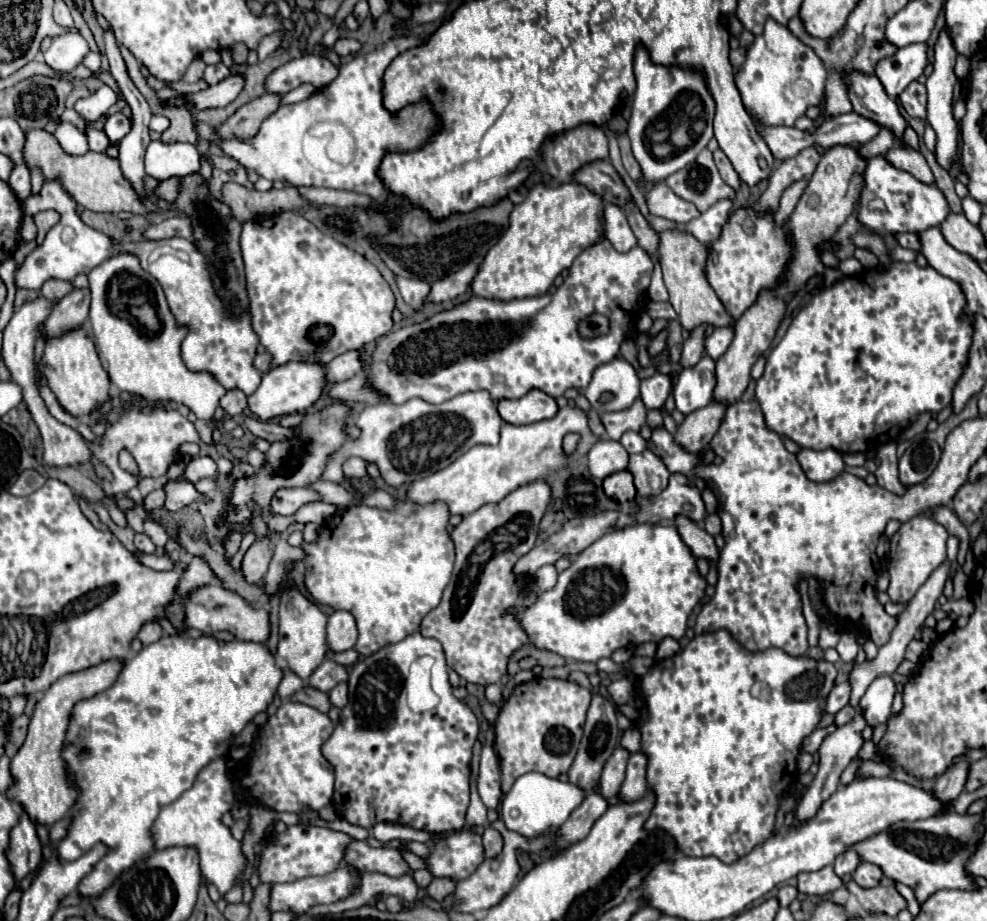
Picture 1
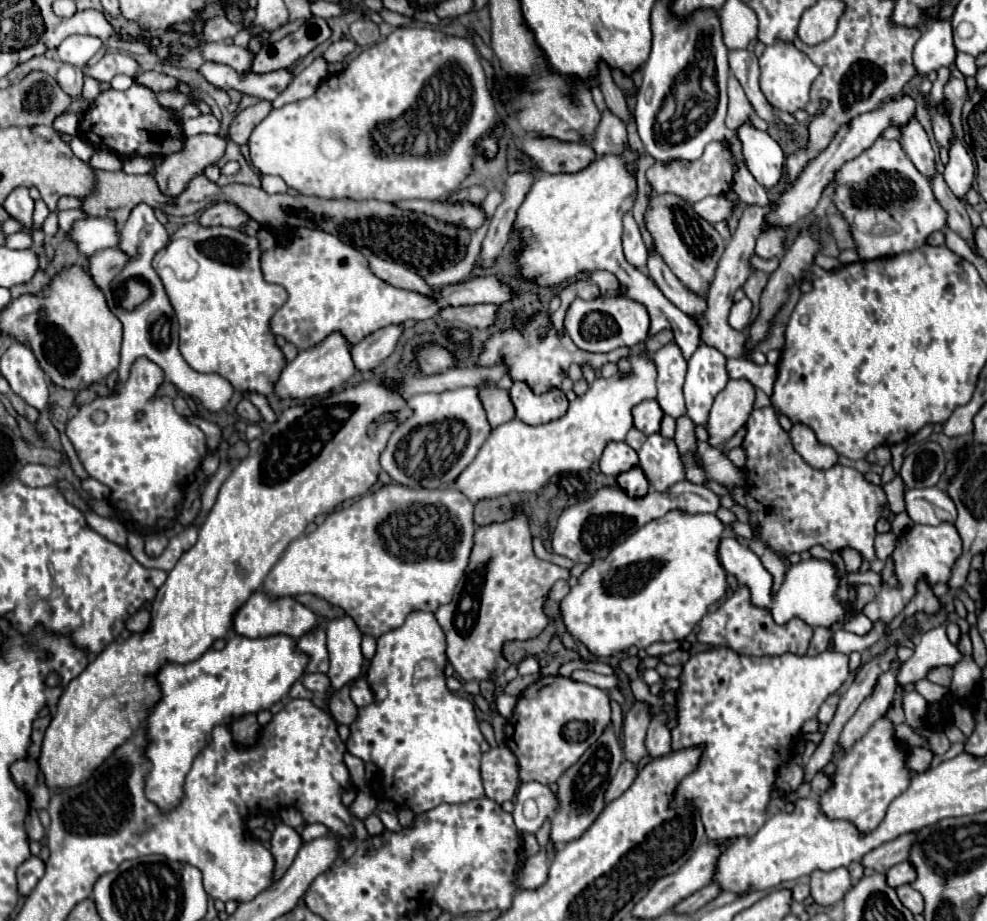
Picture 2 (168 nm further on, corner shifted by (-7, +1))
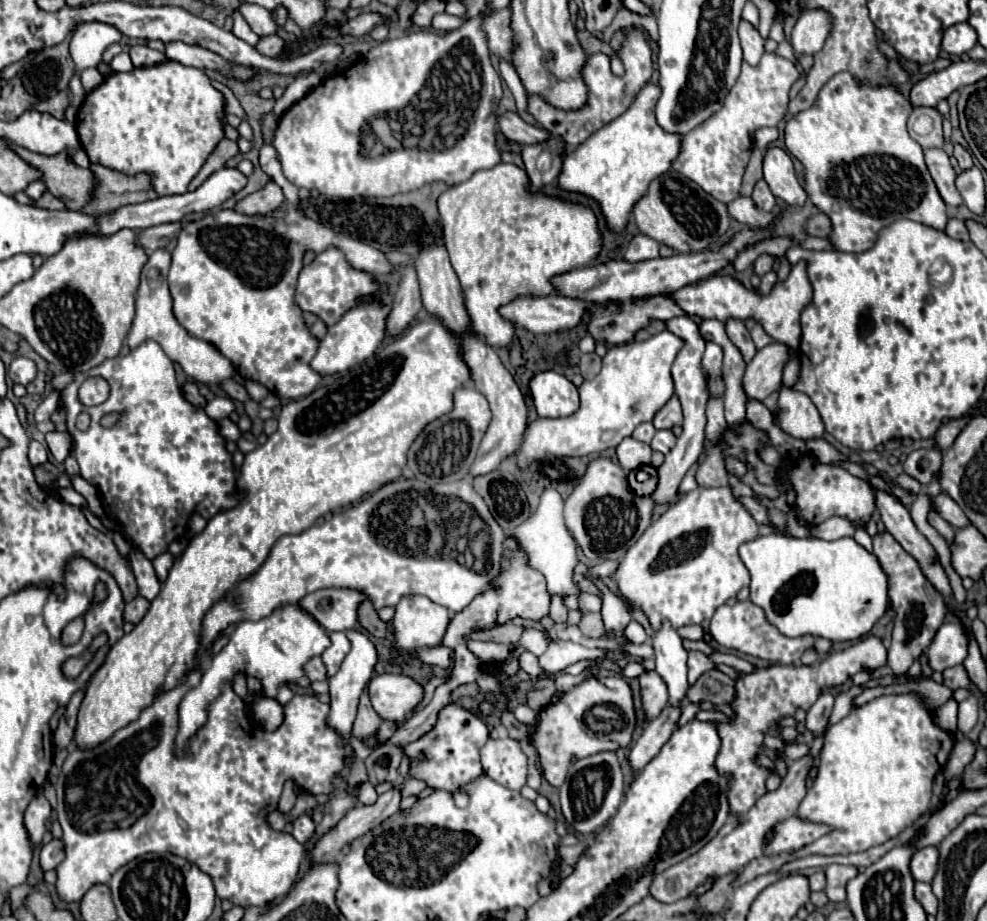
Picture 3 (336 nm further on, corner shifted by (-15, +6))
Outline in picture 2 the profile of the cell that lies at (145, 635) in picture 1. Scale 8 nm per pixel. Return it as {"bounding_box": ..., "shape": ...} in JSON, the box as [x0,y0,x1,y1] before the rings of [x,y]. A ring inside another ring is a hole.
{"bounding_box":[127,609,151,633],"shape":[[[141,609],[137,611],[133,617],[129,617],[127,621],[127,629],[133,631],[133,633],[143,633],[147,631],[147,627],[151,625],[151,613],[147,609]]]}

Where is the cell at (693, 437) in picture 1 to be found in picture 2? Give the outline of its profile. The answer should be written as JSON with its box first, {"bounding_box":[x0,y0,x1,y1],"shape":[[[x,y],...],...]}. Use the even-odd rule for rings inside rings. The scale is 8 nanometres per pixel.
{"bounding_box":[707,379,755,447],"shape":[[[731,379],[727,387],[715,397],[707,417],[709,445],[719,447],[729,441],[747,421],[755,401],[755,389],[749,381]]]}

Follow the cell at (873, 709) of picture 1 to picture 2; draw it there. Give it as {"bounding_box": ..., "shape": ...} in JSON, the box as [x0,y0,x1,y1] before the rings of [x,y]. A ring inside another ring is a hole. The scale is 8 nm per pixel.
{"bounding_box":[895,625,961,687],"shape":[[[941,625],[919,637],[913,657],[899,667],[895,681],[899,687],[905,687],[909,683],[923,679],[931,667],[955,665],[959,659],[961,659],[959,649],[949,643],[945,635],[945,625]]]}

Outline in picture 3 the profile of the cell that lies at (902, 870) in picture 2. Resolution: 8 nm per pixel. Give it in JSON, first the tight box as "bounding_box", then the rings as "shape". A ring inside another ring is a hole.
{"bounding_box":[911,846,939,882],"shape":[[[925,846],[923,850],[917,850],[911,858],[911,874],[919,882],[931,882],[937,870],[939,862],[939,848],[937,846]]]}

